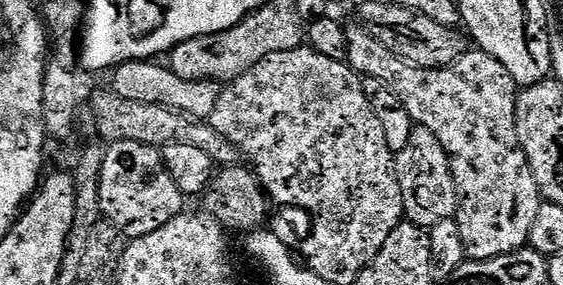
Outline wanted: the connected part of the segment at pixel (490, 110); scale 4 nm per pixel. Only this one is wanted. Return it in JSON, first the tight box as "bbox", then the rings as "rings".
{"bbox":[346,27,543,261],"rings":[[[364,27],[346,28],[347,64],[362,78],[379,79],[407,107],[414,125],[427,127],[443,143],[443,151],[449,156],[449,166],[457,188],[457,215],[459,235],[463,235],[463,251],[470,261],[486,261],[499,255],[514,253],[529,244],[531,227],[543,200],[529,160],[521,150],[517,134],[517,94],[519,87],[507,73],[507,67],[491,55],[480,51],[466,51],[459,60],[442,69],[424,69],[397,57],[379,39],[370,35]]]}

